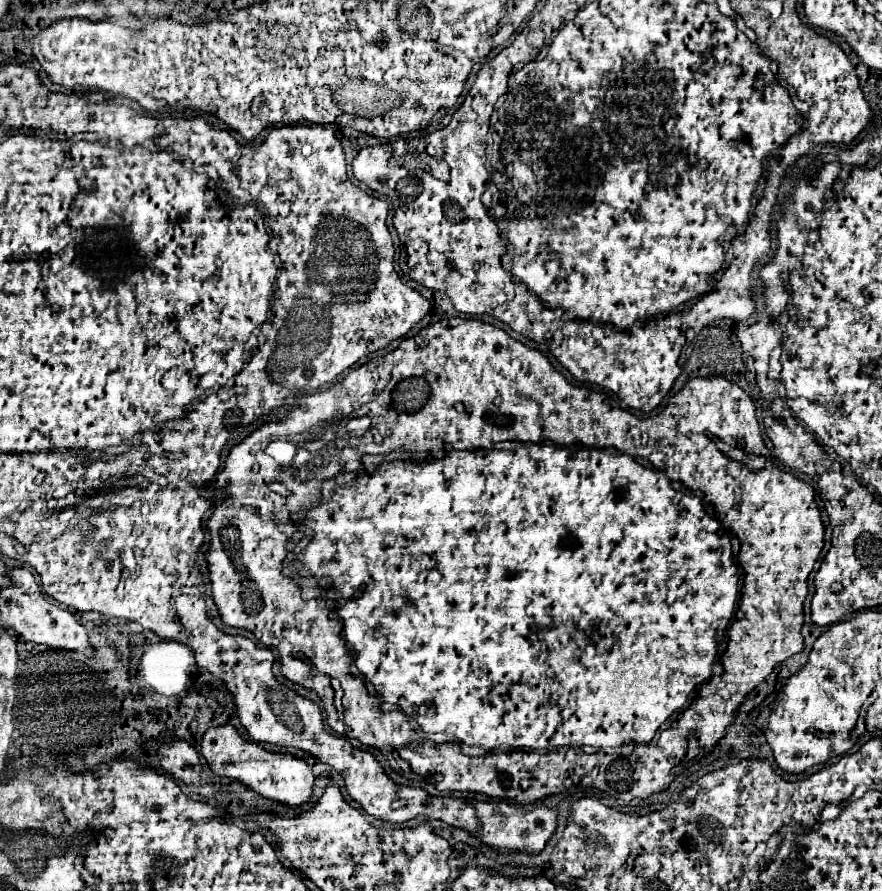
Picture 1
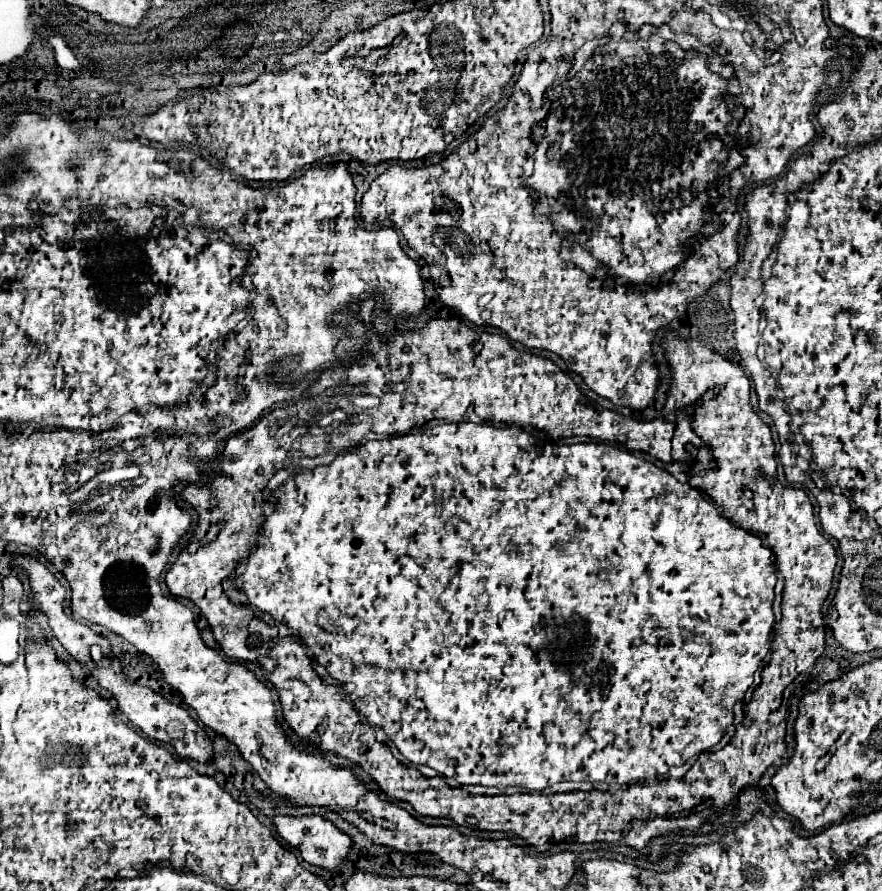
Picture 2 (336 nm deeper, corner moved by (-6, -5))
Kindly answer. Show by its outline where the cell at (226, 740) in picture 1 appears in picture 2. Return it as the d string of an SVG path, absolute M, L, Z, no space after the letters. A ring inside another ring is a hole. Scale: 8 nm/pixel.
M276 816L274 824L278 828L278 834L294 848L300 850L302 858L328 872L338 872L338 868L346 862L346 856L350 852L352 840L344 832L340 832L332 822L320 818L320 816L304 816L304 818L286 818L286 816Z

